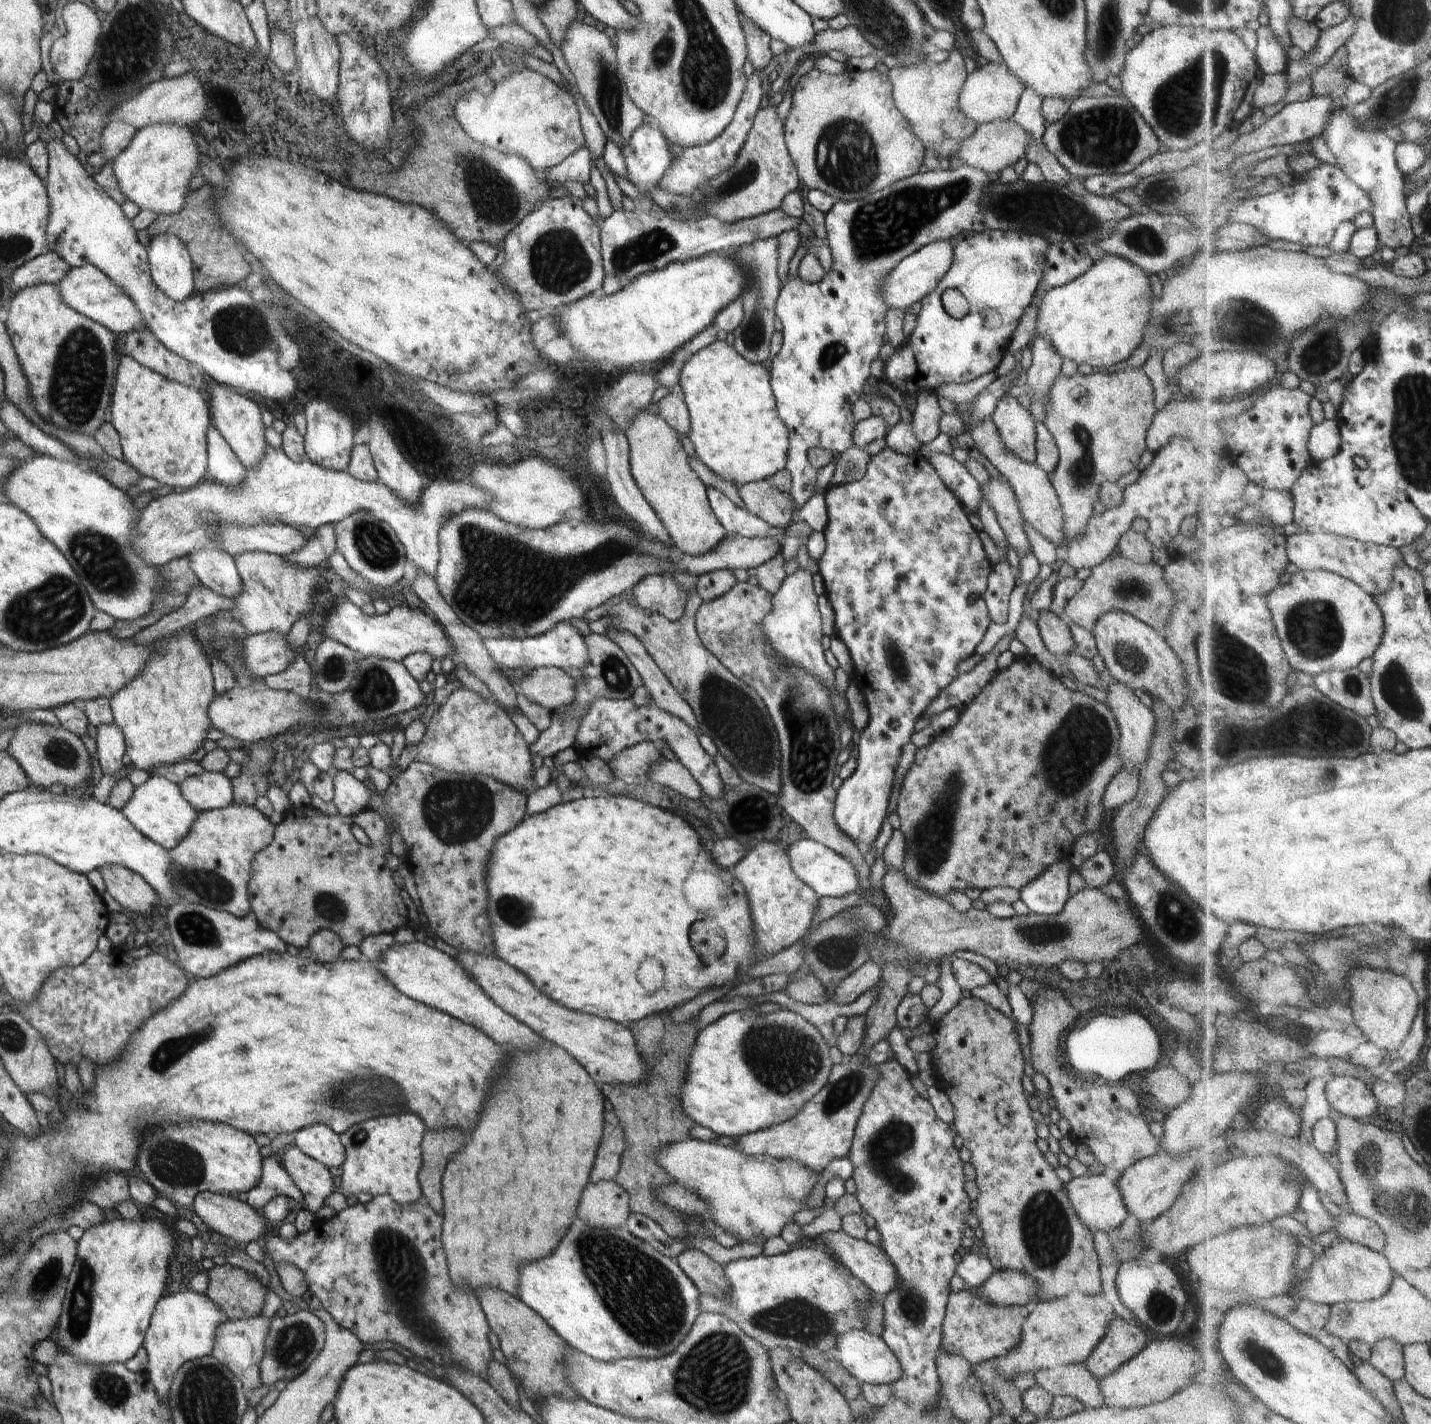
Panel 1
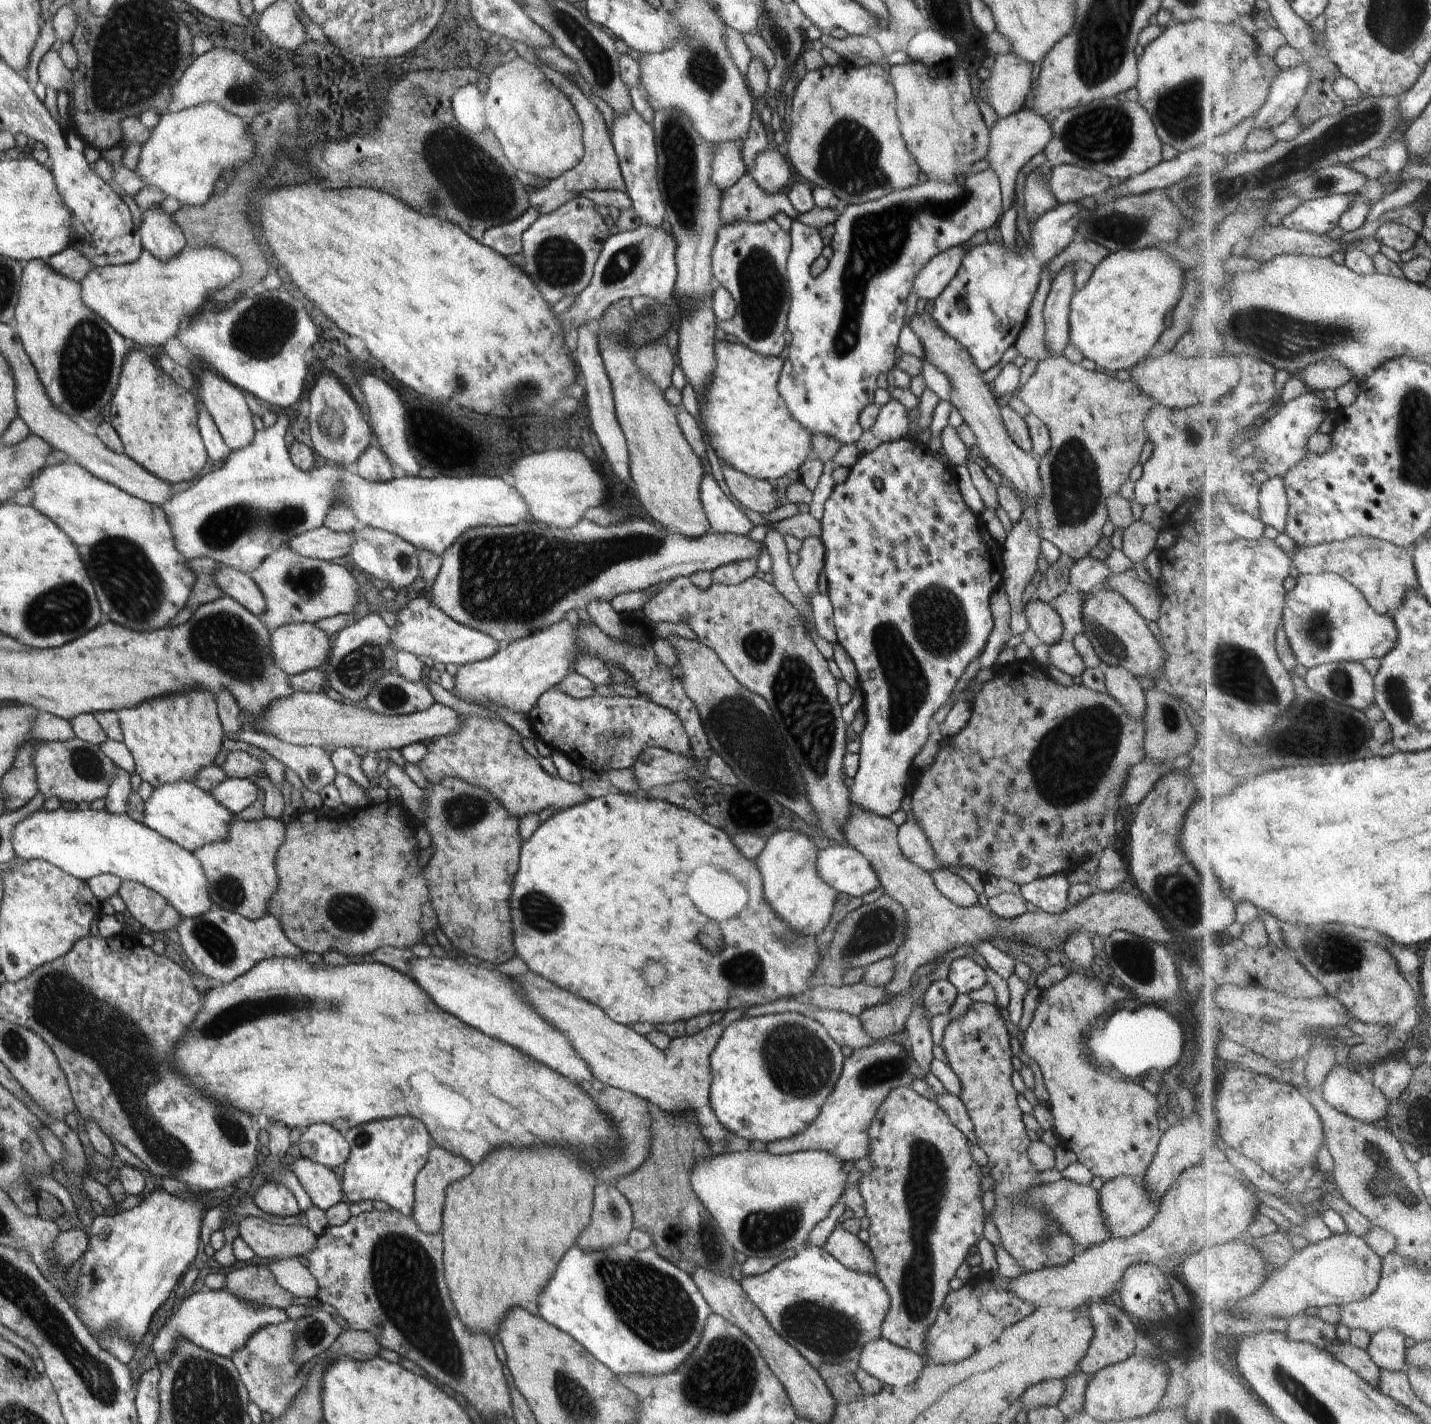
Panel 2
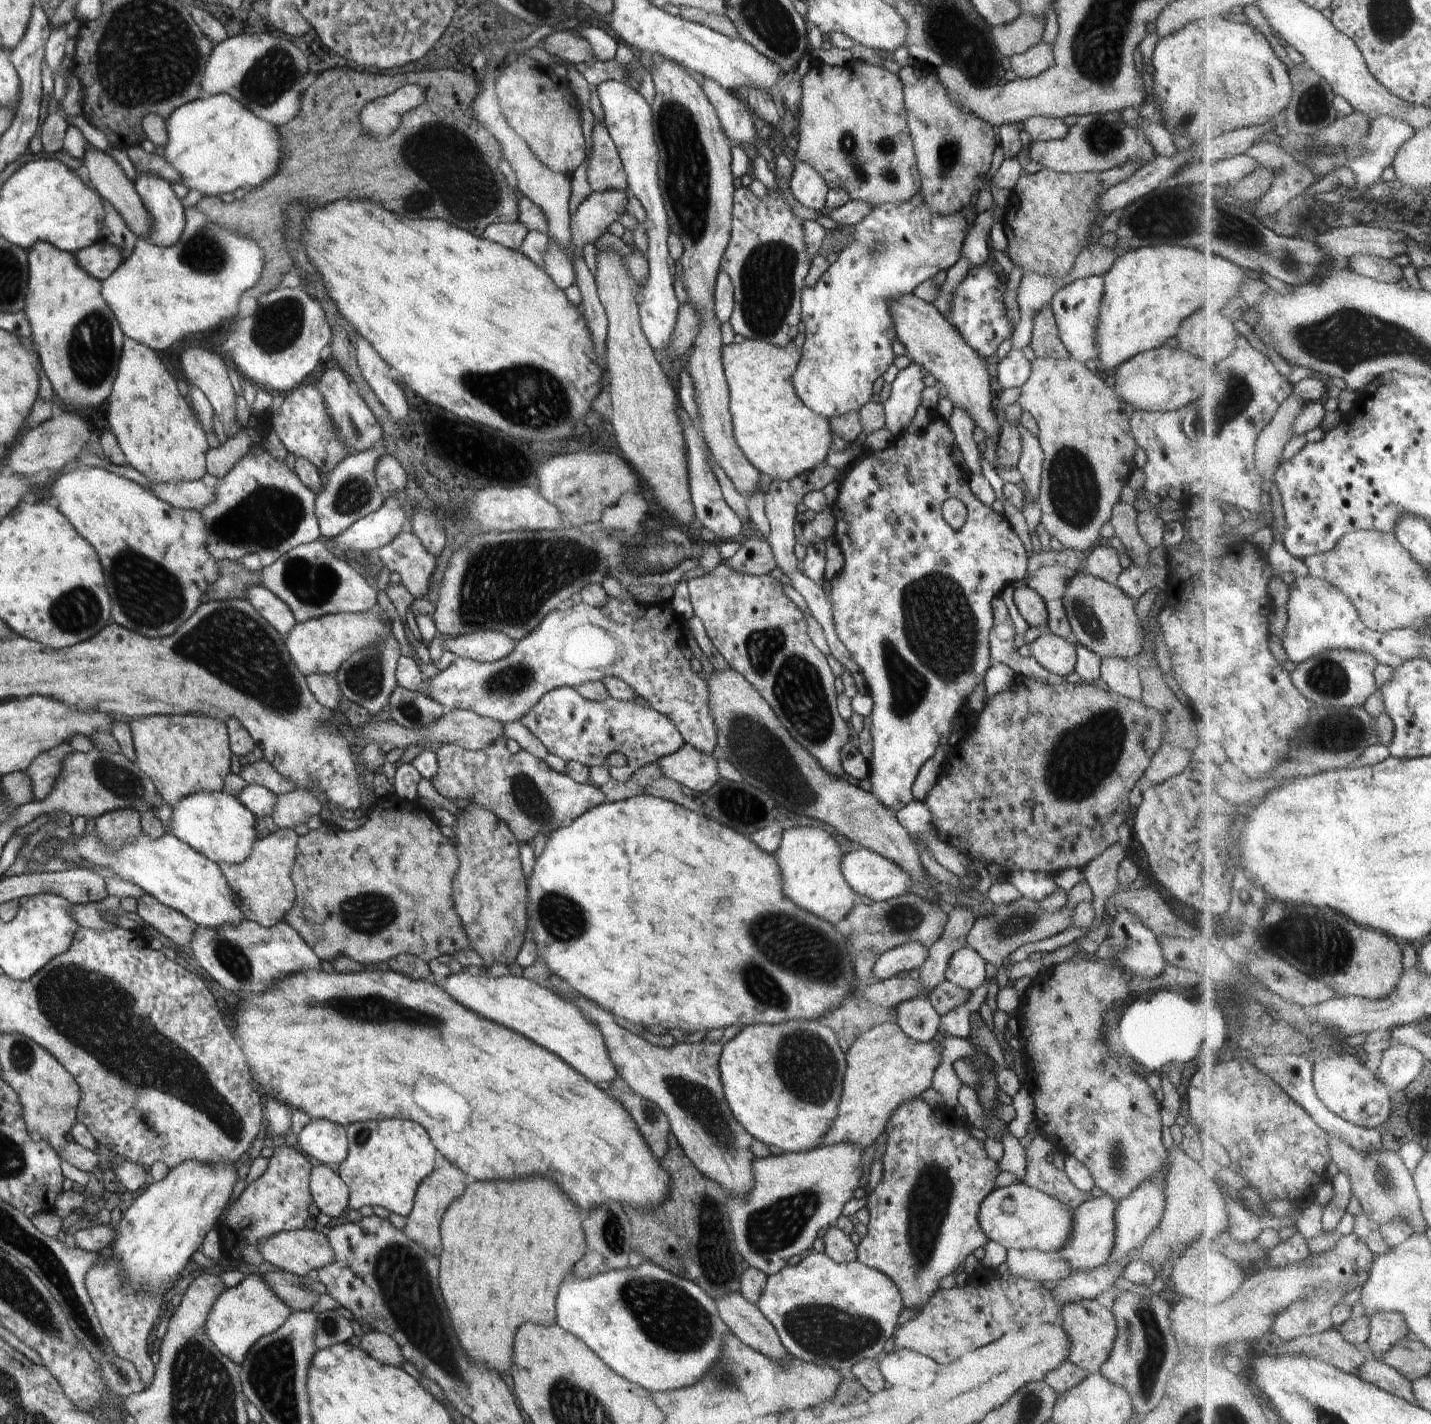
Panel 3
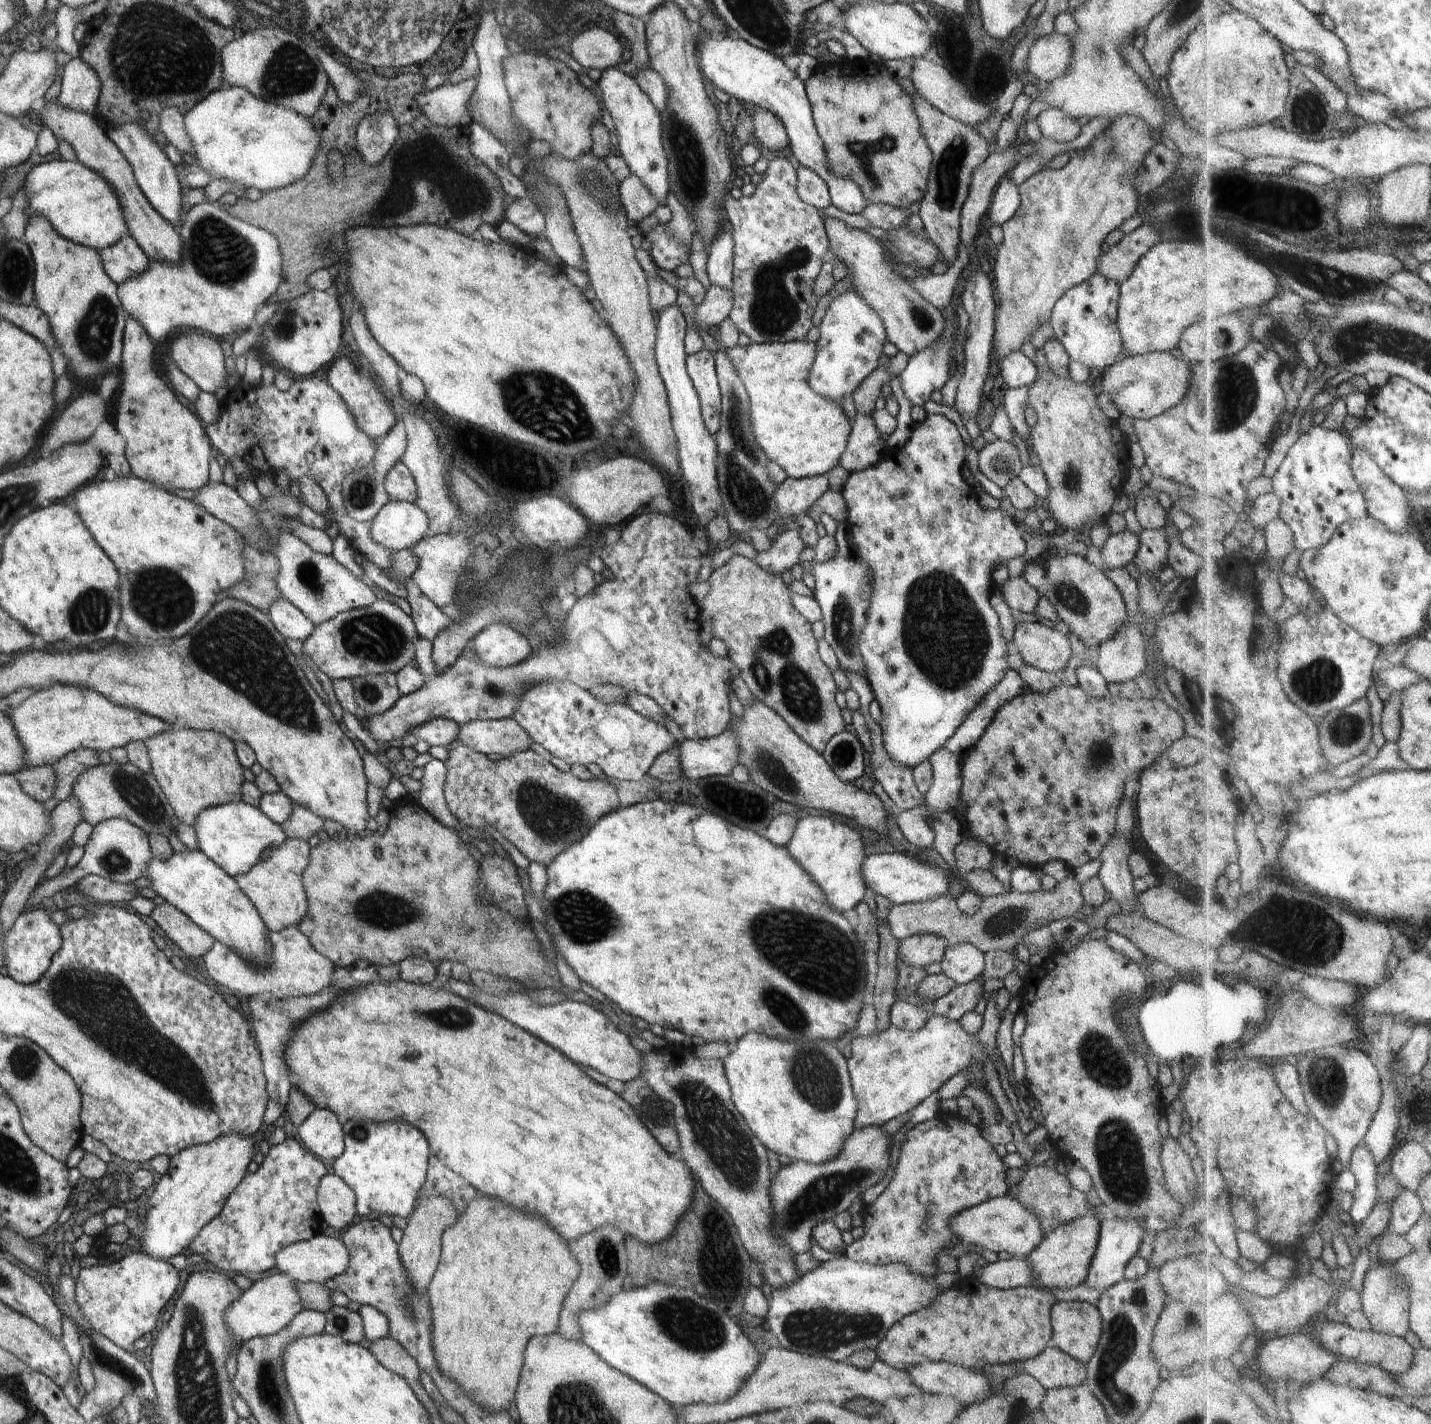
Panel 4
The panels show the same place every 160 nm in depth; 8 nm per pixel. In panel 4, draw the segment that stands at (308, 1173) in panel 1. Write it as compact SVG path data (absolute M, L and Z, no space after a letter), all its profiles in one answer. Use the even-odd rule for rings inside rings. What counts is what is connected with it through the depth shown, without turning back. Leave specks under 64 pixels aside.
M336 1173L325 1174L319 1182L317 1203L322 1221L343 1232L354 1223L356 1195Z

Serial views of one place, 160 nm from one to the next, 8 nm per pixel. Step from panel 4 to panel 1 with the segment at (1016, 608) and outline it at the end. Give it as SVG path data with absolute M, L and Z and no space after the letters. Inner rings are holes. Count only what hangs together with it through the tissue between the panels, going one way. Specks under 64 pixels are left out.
M1040 611L1037 628L1048 651L1054 655L1074 653L1074 640L1072 639L1067 621L1052 612Z

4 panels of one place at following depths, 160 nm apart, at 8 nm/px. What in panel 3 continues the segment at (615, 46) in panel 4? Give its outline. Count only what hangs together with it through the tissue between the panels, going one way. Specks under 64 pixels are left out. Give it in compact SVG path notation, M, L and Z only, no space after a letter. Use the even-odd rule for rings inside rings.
M570 30L551 33L544 41L538 46L544 48L548 54L559 56L563 61L577 65L587 63L594 58L588 39Z

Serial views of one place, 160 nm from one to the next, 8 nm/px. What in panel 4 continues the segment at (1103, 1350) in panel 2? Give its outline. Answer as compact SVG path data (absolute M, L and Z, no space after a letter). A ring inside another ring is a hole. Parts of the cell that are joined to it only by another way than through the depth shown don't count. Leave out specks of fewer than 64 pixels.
M1056 1300L1050 1318L1056 1347L1086 1365L1101 1333L1100 1313L1094 1304Z

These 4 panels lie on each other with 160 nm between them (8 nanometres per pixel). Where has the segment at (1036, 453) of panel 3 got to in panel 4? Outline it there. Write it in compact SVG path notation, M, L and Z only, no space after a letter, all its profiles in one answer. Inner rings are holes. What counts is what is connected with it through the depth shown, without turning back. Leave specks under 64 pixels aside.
M1032 385L1009 387L1003 398L1003 406L1014 430L1018 432L1019 436L1023 438L1024 441L1027 438L1028 442L1033 445L1031 429L1025 419L1025 408L1028 405L1027 396L1031 386Z

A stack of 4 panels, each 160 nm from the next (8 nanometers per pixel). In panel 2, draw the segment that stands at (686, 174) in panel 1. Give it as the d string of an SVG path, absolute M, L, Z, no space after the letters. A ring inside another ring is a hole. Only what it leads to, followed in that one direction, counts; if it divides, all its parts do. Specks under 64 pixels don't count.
M728 141L715 146L711 179L720 190L734 186L747 173L741 155L743 142Z

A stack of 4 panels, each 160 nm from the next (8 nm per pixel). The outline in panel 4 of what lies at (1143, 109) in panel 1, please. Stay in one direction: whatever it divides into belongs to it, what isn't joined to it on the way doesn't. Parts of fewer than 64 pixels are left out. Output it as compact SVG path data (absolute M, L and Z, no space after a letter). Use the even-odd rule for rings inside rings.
M1233 10L1222 14L1222 16L1212 18L1205 18L1200 21L1194 31L1192 31L1184 41L1184 44L1173 54L1172 62L1169 66L1169 75L1167 82L1171 94L1171 100L1180 112L1183 120L1190 125L1194 130L1197 130L1201 135L1211 137L1214 135L1216 138L1220 133L1230 132L1232 130L1242 130L1252 128L1253 126L1262 125L1264 123L1278 123L1281 116L1287 109L1287 100L1291 93L1291 72L1286 64L1286 50L1282 46L1282 41L1272 32L1267 29L1259 20L1256 20L1252 15L1245 12Z

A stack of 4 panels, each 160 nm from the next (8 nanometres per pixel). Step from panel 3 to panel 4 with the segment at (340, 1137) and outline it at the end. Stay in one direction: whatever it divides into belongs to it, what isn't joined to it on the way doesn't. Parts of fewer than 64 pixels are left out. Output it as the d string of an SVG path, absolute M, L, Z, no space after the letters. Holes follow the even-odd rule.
M314 1109L298 1127L304 1147L318 1158L334 1160L344 1152L342 1121L328 1109Z

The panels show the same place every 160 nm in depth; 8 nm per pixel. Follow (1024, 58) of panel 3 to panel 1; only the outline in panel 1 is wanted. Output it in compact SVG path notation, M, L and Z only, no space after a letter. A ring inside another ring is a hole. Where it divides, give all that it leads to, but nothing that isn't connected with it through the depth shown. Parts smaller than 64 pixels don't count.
M988 63L977 67L973 73L967 74L962 90L958 94L958 108L962 114L974 124L990 123L996 120L1010 120L1018 107L1022 91L1026 88L1005 64Z

